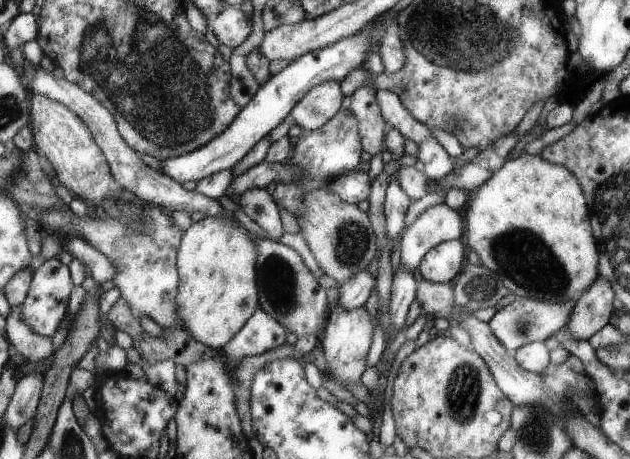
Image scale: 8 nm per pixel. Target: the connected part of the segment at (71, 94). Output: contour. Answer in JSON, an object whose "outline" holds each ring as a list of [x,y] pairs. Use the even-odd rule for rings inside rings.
{"outline":[[[38,65],[32,67],[36,73],[32,83],[31,94],[46,95],[48,98],[53,98],[55,101],[65,104],[86,122],[94,135],[94,140],[96,140],[100,148],[104,151],[110,163],[111,171],[120,186],[132,191],[143,201],[162,205],[170,211],[184,210],[190,214],[198,211],[206,217],[215,217],[218,215],[227,217],[228,211],[220,206],[220,202],[216,202],[212,197],[207,197],[196,190],[188,191],[176,179],[171,179],[167,174],[146,166],[142,162],[142,158],[140,158],[140,153],[135,151],[122,136],[116,117],[93,94],[85,91],[80,85],[70,82],[70,80],[54,78],[52,73],[44,72]]]}

